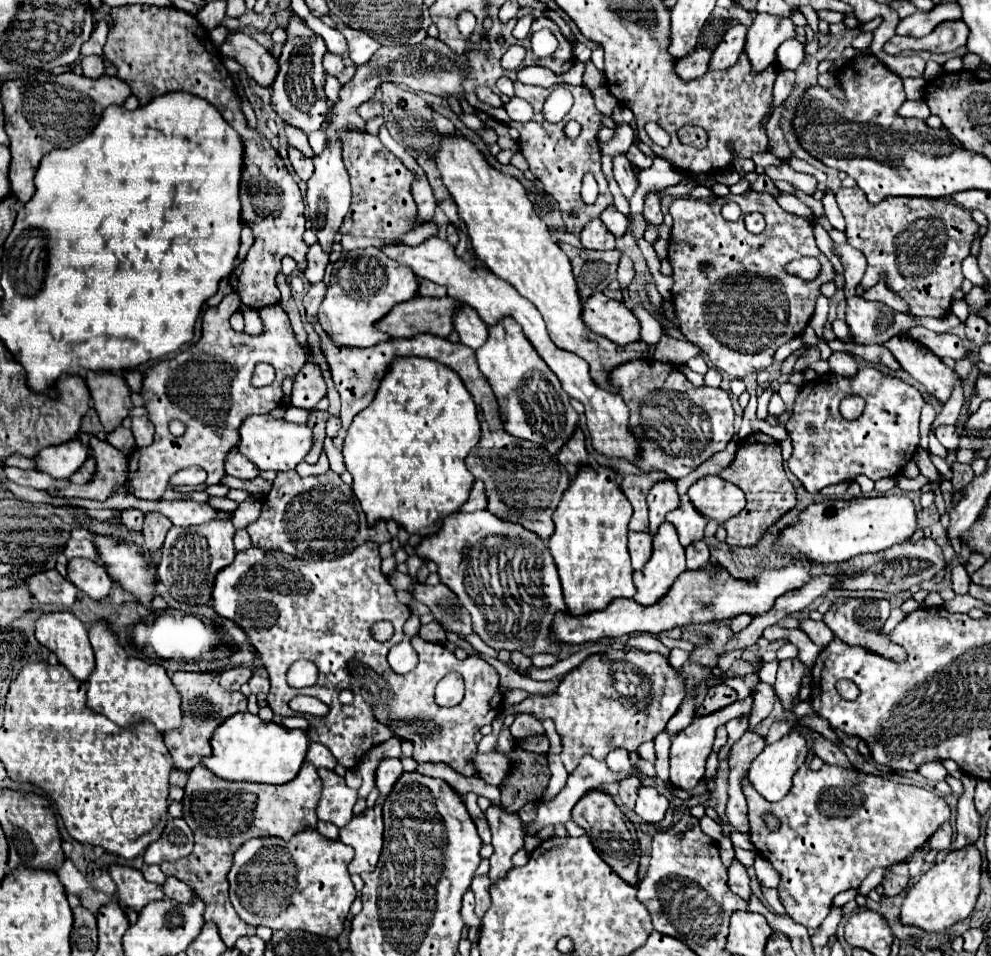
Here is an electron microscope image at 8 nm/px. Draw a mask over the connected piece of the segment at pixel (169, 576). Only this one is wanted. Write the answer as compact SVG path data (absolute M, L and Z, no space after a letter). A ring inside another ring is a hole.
M210 521L192 529L172 527L162 545L162 561L158 565L158 581L168 587L168 593L188 605L210 605L212 587L218 571L228 567L234 557L234 525L232 521Z

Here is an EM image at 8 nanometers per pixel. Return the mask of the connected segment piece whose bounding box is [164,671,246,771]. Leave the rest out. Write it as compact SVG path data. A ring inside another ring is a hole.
M176 671L172 675L172 683L176 685L176 691L182 697L182 725L174 729L172 733L164 735L164 743L172 755L174 767L180 771L190 771L194 765L198 765L204 757L212 755L210 739L214 729L220 725L220 721L228 719L234 713L246 711L246 697L242 693L232 693L222 689L220 691L220 673L186 673Z

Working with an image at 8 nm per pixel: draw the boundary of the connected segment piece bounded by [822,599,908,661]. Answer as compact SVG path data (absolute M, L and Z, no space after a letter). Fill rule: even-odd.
M838 599L832 609L824 615L824 623L830 627L834 637L844 641L846 645L858 645L864 647L870 653L878 653L892 661L906 661L906 651L902 651L900 645L892 643L888 635L882 633L882 627L886 623L886 617L890 613L890 603L882 599Z

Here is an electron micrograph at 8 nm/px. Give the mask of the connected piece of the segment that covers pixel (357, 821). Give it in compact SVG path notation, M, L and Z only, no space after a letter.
M382 805L366 809L364 815L354 815L352 821L340 829L340 841L350 845L356 855L348 867L350 873L372 871L382 851Z

